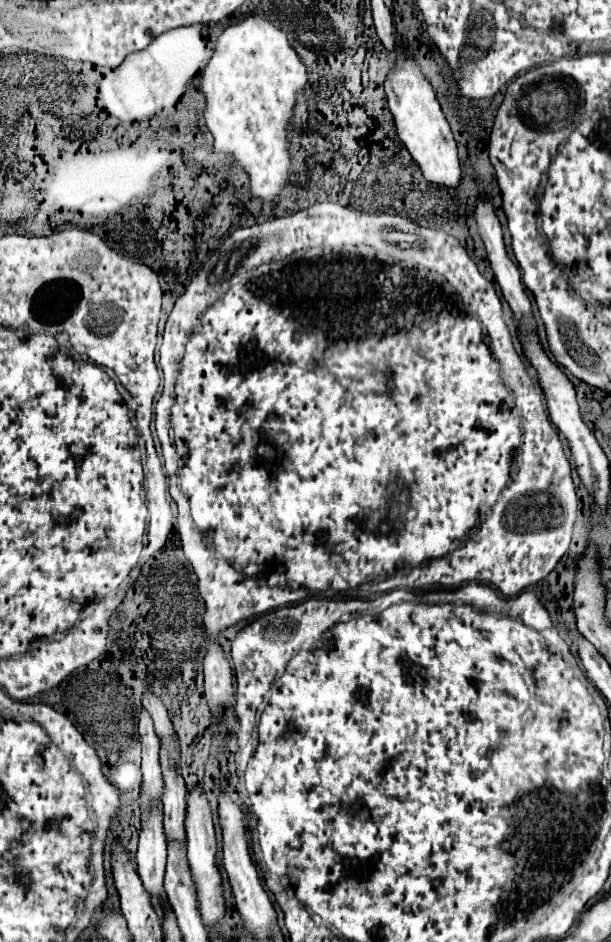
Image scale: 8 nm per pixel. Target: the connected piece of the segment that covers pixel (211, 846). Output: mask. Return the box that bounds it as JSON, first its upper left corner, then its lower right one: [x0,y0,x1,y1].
[186,788,224,926]

